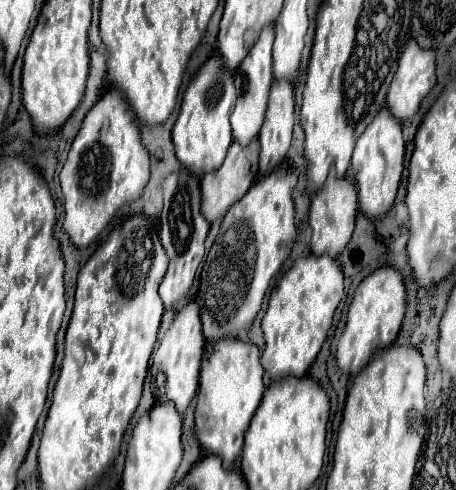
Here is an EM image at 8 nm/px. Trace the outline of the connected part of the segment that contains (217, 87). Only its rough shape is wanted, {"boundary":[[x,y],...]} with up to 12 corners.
{"boundary":[[211,57],[173,127],[177,159],[201,177],[233,141],[233,73]]}

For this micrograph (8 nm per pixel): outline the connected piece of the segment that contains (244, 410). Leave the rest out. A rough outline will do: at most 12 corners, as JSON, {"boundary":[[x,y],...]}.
{"boundary":[[227,337],[201,363],[195,433],[231,469],[263,399],[261,353]]}

